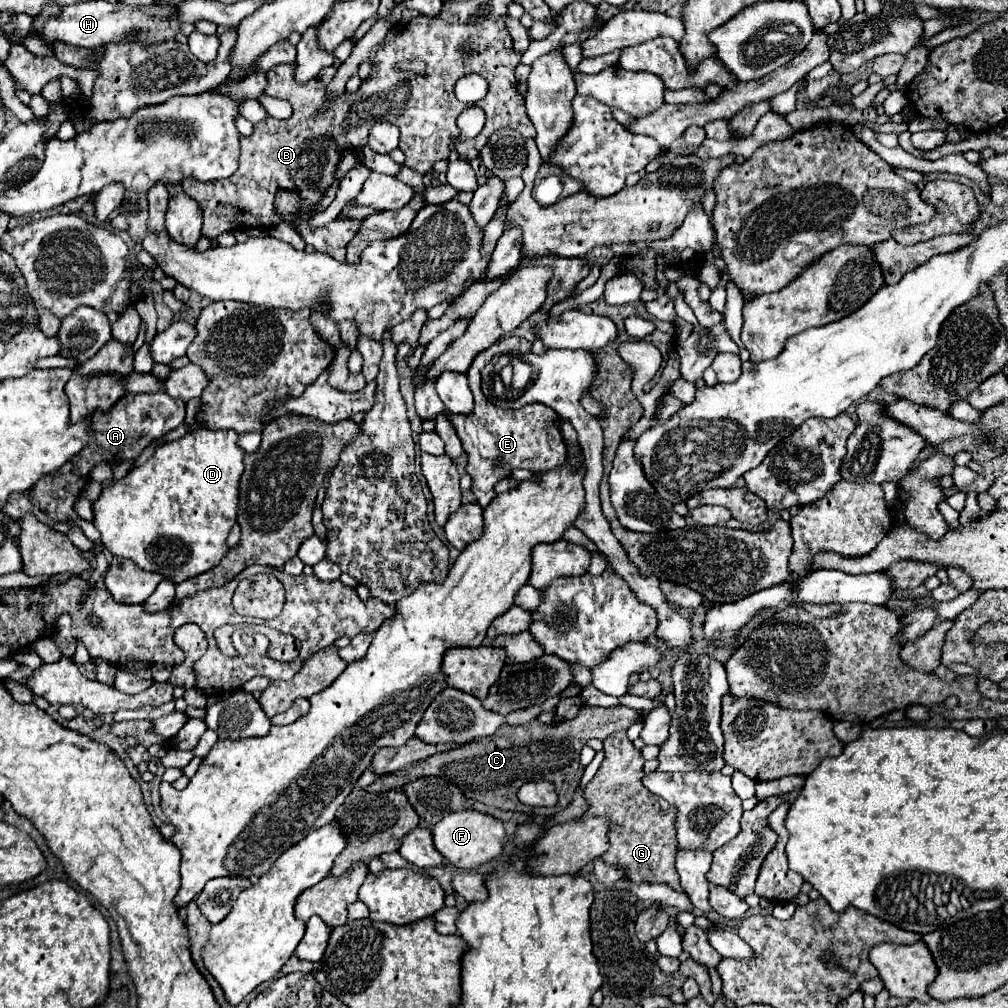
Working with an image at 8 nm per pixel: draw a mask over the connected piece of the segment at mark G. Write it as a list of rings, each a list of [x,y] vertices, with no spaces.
[[[617,732],[605,738],[603,750],[607,756],[585,788],[585,796],[589,800],[587,814],[607,816],[611,820],[611,848],[603,854],[603,862],[623,866],[627,870],[627,878],[635,884],[667,884],[677,892],[683,892],[679,874],[675,872],[675,806],[643,788],[641,778],[645,760],[641,756],[641,750],[635,750],[625,732]]]

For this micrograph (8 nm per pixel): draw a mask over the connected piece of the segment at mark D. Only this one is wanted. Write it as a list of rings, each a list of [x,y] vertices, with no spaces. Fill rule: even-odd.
[[[201,428],[197,432],[185,434],[177,442],[159,446],[145,464],[133,468],[113,486],[103,488],[99,498],[93,502],[93,524],[101,532],[103,546],[113,556],[129,558],[143,570],[159,572],[173,584],[215,568],[229,550],[225,540],[231,526],[237,522],[243,456],[245,452],[237,446],[237,432],[223,430]]]

